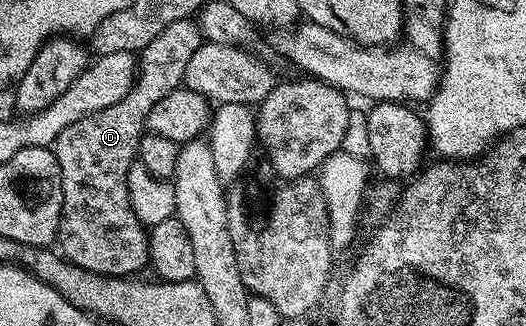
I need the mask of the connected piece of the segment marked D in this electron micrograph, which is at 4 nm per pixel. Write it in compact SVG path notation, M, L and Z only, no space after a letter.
M189 18L186 20L179 20L178 22L170 22L170 26L166 26L166 30L162 30L162 34L158 34L158 38L154 38L154 42L150 42L150 46L146 46L143 52L138 56L138 71L136 73L136 81L130 90L130 94L126 94L126 98L122 98L122 102L118 102L114 106L110 106L106 110L98 110L94 114L84 116L78 122L74 122L74 126L66 126L66 130L62 130L62 134L58 134L54 145L56 154L56 165L60 171L62 178L62 216L60 218L60 229L56 231L56 244L58 251L69 264L77 264L82 270L90 270L96 272L100 276L122 276L125 278L135 277L145 267L150 264L150 257L148 255L148 232L145 225L142 224L136 216L132 204L128 198L127 190L127 173L132 164L137 163L138 153L140 151L140 139L146 134L145 124L150 114L150 110L154 110L154 106L158 106L158 102L162 102L162 98L169 96L175 88L181 87L184 82L184 75L186 74L186 66L190 66L190 58L194 53L200 50L202 37L200 34L199 23L195 19Z

